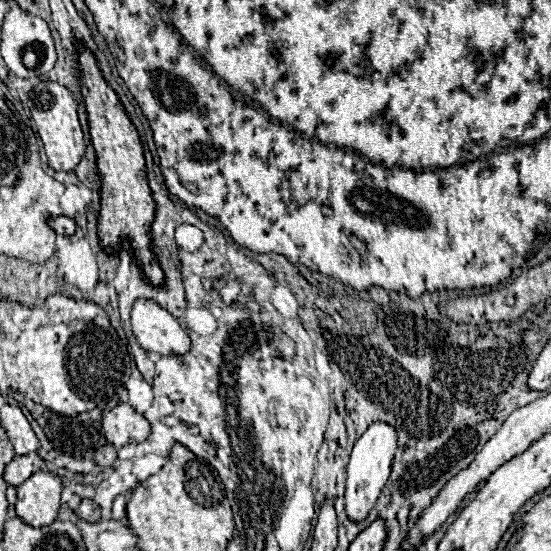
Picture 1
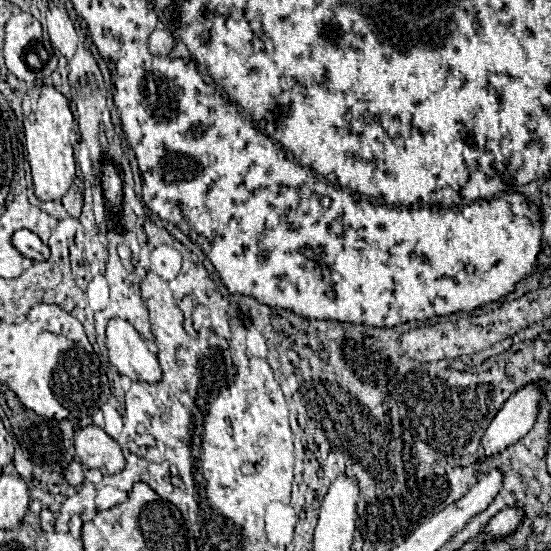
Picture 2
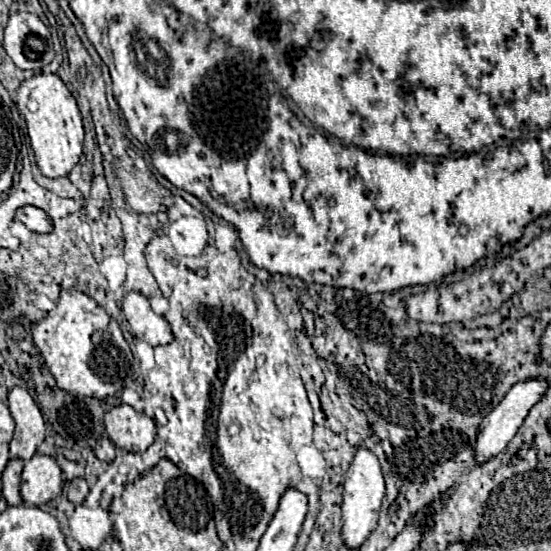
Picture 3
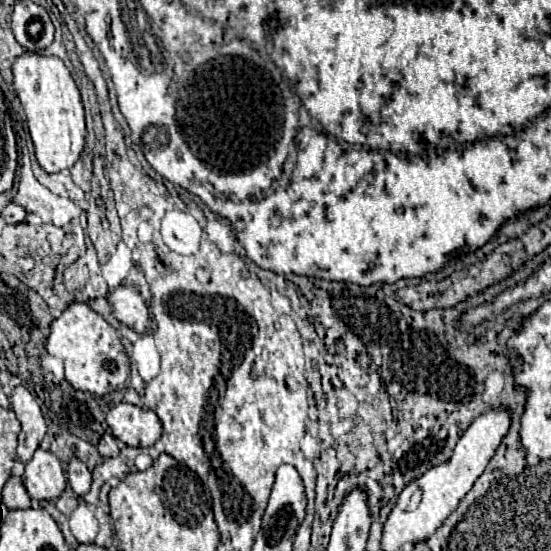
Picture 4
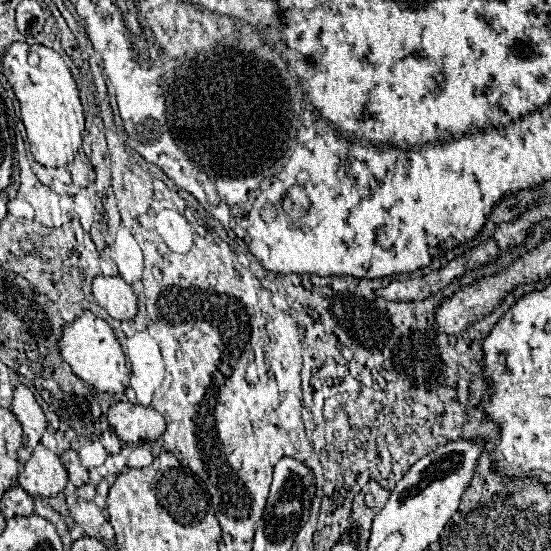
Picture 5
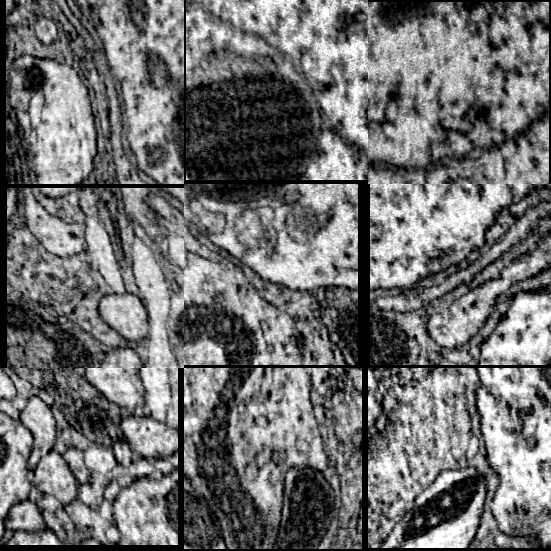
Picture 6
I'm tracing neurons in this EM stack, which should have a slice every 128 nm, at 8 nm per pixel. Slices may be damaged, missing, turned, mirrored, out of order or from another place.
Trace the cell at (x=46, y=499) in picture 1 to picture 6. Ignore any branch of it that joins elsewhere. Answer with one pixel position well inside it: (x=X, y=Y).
(x=53, y=477)

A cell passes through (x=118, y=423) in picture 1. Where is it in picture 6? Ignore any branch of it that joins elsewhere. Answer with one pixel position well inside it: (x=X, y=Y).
(x=145, y=435)

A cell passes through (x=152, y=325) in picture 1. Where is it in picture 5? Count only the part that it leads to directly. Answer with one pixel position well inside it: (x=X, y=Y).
(x=114, y=295)

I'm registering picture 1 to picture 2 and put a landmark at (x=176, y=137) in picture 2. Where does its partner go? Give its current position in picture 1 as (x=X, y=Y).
(x=183, y=118)

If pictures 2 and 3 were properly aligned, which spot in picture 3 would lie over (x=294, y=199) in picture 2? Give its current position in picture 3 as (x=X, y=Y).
(x=313, y=170)

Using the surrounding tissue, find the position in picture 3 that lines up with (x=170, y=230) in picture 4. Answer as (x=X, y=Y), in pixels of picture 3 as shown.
(x=173, y=231)

